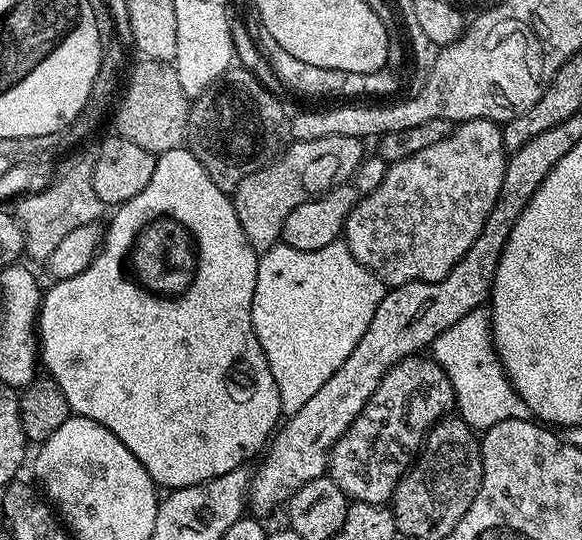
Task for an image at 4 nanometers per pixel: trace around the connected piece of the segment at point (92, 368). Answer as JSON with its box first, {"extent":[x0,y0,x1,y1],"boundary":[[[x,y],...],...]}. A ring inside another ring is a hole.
{"extent":[36,146,284,488],"boundary":[[[185,146],[157,156],[152,181],[148,181],[148,185],[144,185],[142,192],[136,193],[132,201],[121,204],[115,211],[118,212],[111,217],[110,224],[105,224],[102,246],[88,269],[84,269],[84,273],[76,273],[76,277],[57,280],[53,284],[55,287],[42,296],[42,306],[36,316],[41,366],[45,370],[47,367],[49,378],[60,385],[71,412],[95,419],[104,425],[104,429],[116,433],[116,437],[132,449],[136,461],[148,469],[159,488],[187,487],[232,473],[232,469],[249,464],[249,459],[269,444],[284,415],[276,377],[272,377],[272,369],[268,369],[264,349],[260,349],[260,341],[252,325],[252,297],[256,293],[259,252],[252,249],[248,237],[244,237],[244,229],[240,229],[233,198],[218,188],[216,181],[208,177],[204,165],[200,165]]]}

